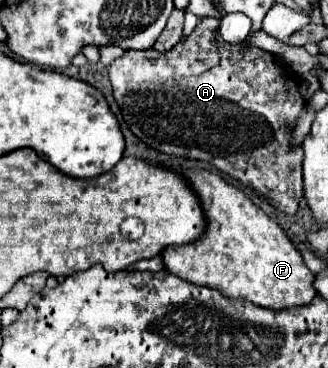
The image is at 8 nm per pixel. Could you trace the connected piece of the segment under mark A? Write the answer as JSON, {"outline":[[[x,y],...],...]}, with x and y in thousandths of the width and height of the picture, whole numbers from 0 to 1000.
{"outline":[[[619,49],[601,76],[588,82],[588,92],[546,114],[527,136],[515,141],[473,141],[473,136],[448,136],[448,141],[381,141],[375,158],[357,158],[338,179],[332,179],[332,217],[338,217],[338,234],[345,234],[345,261],[369,293],[369,310],[375,310],[375,326],[387,332],[393,353],[424,375],[436,380],[448,397],[485,408],[485,413],[503,413],[515,424],[558,424],[558,429],[582,429],[582,435],[613,435],[613,440],[631,440],[643,451],[655,451],[662,462],[698,473],[704,484],[723,484],[729,495],[741,495],[747,505],[784,516],[790,527],[814,533],[820,543],[845,549],[832,554],[851,576],[869,576],[869,582],[899,582],[905,565],[912,565],[912,549],[924,538],[924,484],[918,484],[918,435],[924,435],[924,408],[918,402],[881,402],[881,380],[887,380],[887,364],[875,364],[899,337],[905,337],[905,321],[918,310],[918,299],[930,293],[930,277],[924,266],[912,261],[912,228],[905,217],[875,201],[857,179],[845,179],[832,163],[808,163],[814,141],[802,136],[784,136],[784,130],[765,130],[765,125],[741,125],[741,120],[723,120],[723,125],[704,125],[692,120],[686,109],[668,103],[668,92],[655,87],[655,49]]]}

